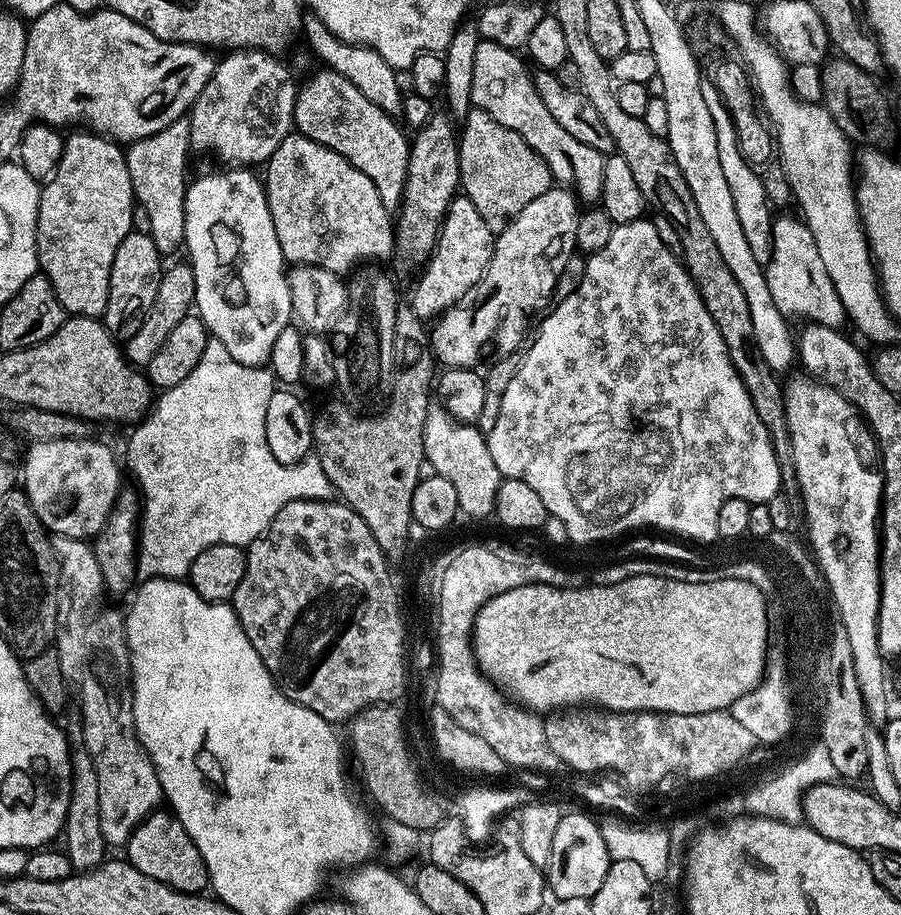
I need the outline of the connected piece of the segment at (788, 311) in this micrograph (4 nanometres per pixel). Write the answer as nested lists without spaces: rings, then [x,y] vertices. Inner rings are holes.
[[[784,216],[772,222],[772,255],[764,268],[766,284],[778,310],[793,321],[804,319],[804,322],[840,326],[845,323],[842,298],[838,298],[838,290],[834,290],[834,282],[830,282],[830,274],[826,274],[826,266],[822,262],[822,254],[818,254],[818,246],[814,242],[814,234],[803,219]]]

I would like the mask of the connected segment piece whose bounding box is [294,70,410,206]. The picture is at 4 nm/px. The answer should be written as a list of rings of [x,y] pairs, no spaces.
[[[323,71],[313,80],[299,85],[294,110],[295,131],[342,154],[342,158],[349,160],[374,182],[384,204],[399,205],[404,192],[404,171],[408,168],[410,147],[409,137],[404,137],[405,129],[399,123],[396,125],[389,113],[374,106],[374,102],[370,102],[358,86],[346,82],[346,78],[334,71]]]

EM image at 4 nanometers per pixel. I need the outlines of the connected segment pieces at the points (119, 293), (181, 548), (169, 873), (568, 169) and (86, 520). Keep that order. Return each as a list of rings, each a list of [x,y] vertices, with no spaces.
[[[133,230],[122,238],[122,246],[114,254],[114,266],[110,270],[110,290],[102,323],[113,336],[127,338],[133,336],[142,326],[144,316],[154,306],[158,294],[158,284],[162,275],[160,268],[162,254],[147,231]]]
[[[209,339],[198,366],[194,366],[194,370],[190,370],[190,374],[182,378],[178,386],[163,389],[147,415],[133,427],[137,428],[133,430],[132,437],[128,440],[128,464],[132,467],[137,482],[140,483],[138,492],[142,497],[142,515],[138,521],[138,551],[136,553],[136,575],[141,581],[157,578],[174,580],[187,577],[194,558],[198,558],[202,550],[215,544],[239,544],[241,546],[251,544],[268,529],[270,522],[278,514],[278,510],[282,510],[282,506],[295,500],[333,499],[334,489],[330,478],[326,478],[326,470],[322,470],[320,460],[315,456],[309,456],[301,460],[299,464],[283,464],[278,462],[278,458],[274,458],[274,454],[270,454],[270,446],[266,442],[266,406],[270,402],[273,391],[274,377],[267,367],[246,366],[230,358],[230,350],[226,350],[222,342]]]
[[[157,810],[146,817],[130,834],[126,845],[128,863],[142,870],[146,878],[154,878],[176,892],[200,894],[209,887],[208,868],[198,846],[186,834],[182,822],[168,810]]]
[[[480,41],[474,54],[472,104],[479,111],[490,114],[494,122],[519,134],[546,161],[553,177],[561,185],[571,189],[581,201],[599,201],[605,153],[578,142],[574,134],[566,134],[566,130],[562,130],[562,126],[554,122],[554,114],[546,110],[538,94],[533,73],[531,71],[528,73],[529,65],[527,63],[524,65],[516,56],[519,55],[513,49],[498,46],[498,42]]]
[[[94,439],[38,440],[28,444],[30,446],[24,456],[24,468],[22,464],[22,490],[27,493],[28,500],[36,507],[38,518],[49,533],[87,541],[89,538],[99,536],[110,518],[122,492],[120,464],[106,445],[99,444]]]

